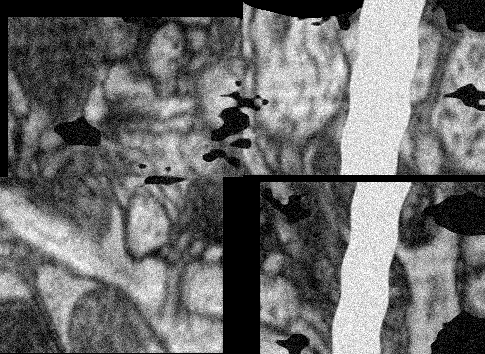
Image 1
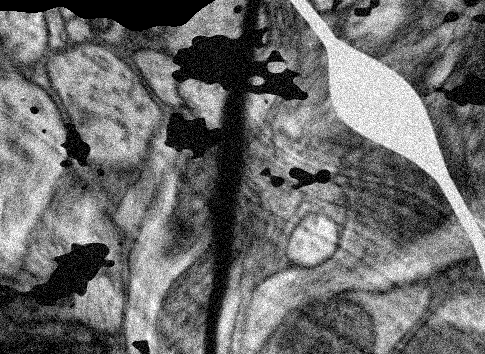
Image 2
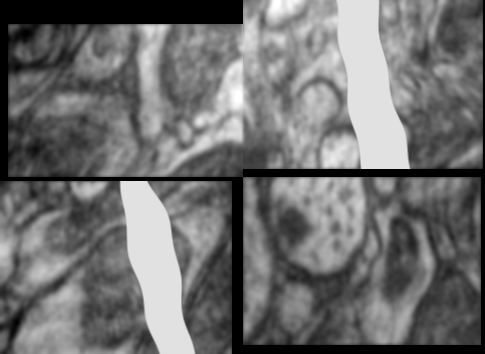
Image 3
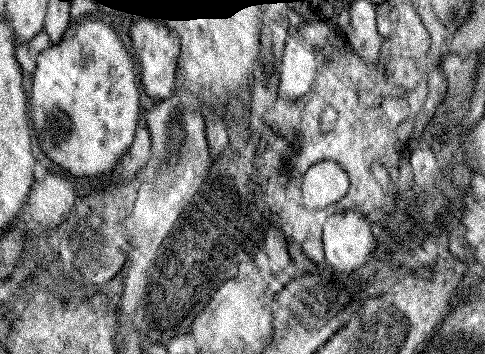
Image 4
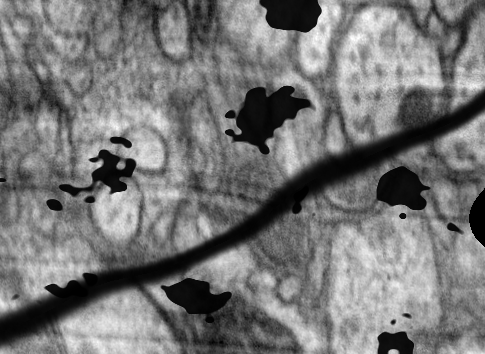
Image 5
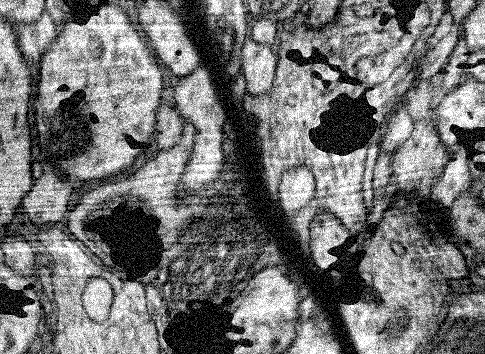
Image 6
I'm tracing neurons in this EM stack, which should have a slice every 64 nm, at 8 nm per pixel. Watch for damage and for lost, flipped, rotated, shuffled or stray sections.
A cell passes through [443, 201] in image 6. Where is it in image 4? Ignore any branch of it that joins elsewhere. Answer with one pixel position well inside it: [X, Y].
[481, 189]

